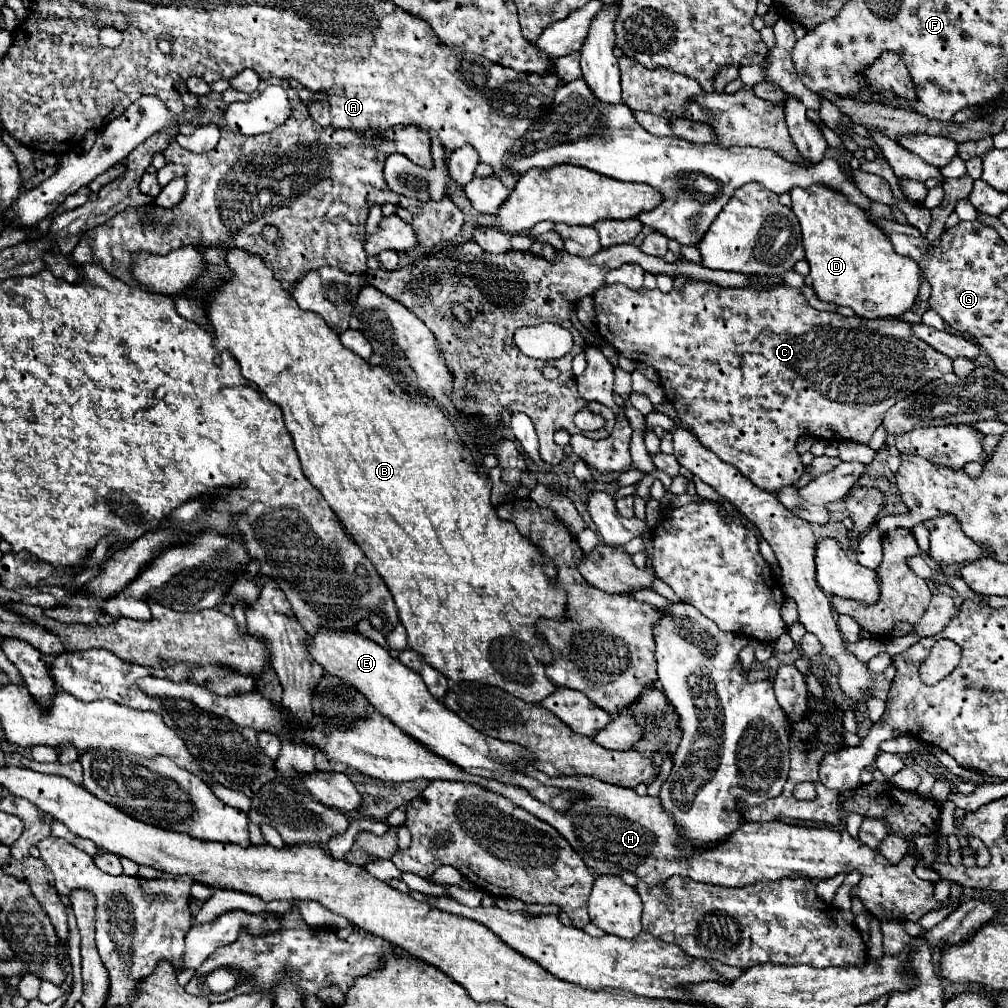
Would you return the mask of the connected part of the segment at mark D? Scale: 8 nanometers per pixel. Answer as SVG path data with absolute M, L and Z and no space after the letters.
M812 185L808 189L794 187L790 191L790 197L792 197L792 211L800 221L806 261L810 263L812 287L818 299L836 305L848 305L860 317L866 319L898 317L912 307L920 287L920 267L914 259L896 253L888 235L882 231L882 227L878 227L874 221L868 219L862 207L856 207L856 203L852 203L846 195L826 185Z

